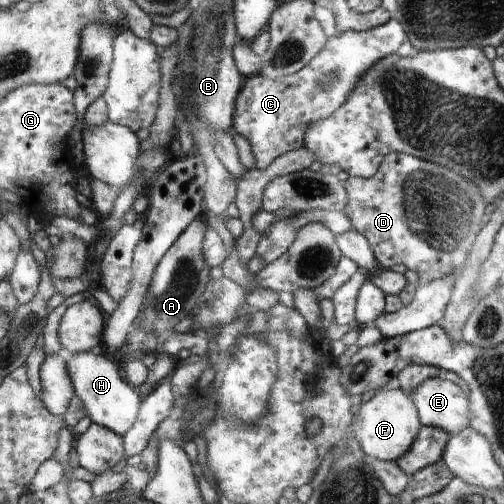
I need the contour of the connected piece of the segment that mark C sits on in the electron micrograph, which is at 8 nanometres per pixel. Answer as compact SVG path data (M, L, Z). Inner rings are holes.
M392 18L386 24L367 31L347 30L344 34L327 37L324 48L304 68L294 74L274 78L274 80L264 78L264 75L260 74L245 78L238 99L235 131L250 142L252 154L254 154L254 167L261 171L266 170L281 154L304 147L308 126L314 122L323 121L339 109L354 92L362 78L366 76L367 71L378 61L396 52L406 36L404 26L396 18Z

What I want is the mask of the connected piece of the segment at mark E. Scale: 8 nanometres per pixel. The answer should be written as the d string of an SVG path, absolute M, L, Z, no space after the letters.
M428 378L411 394L423 426L433 426L455 435L462 433L475 420L469 395L452 381Z

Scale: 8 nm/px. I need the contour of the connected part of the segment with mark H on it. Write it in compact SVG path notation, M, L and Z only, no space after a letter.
M101 349L71 356L68 366L72 370L76 393L87 407L93 422L107 426L125 437L139 421L144 397L134 390L134 385L128 381L123 368L118 367L114 360L110 360L104 353Z

